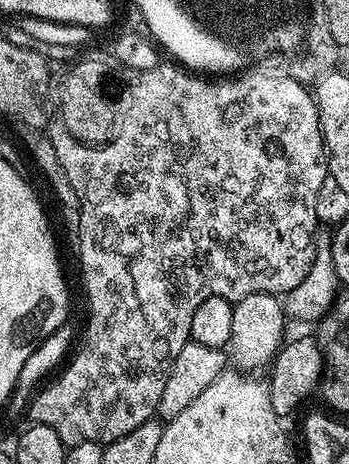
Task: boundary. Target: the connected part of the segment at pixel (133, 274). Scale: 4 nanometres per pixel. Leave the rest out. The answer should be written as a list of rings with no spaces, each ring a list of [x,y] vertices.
[[[92,57],[89,61],[82,60],[72,61],[65,68],[68,70],[57,81],[55,78],[51,82],[46,132],[66,171],[66,179],[70,179],[70,187],[74,187],[80,200],[80,273],[84,276],[84,289],[88,292],[88,326],[84,329],[84,338],[79,338],[80,350],[71,354],[72,362],[68,361],[59,370],[61,373],[57,381],[50,382],[31,398],[26,409],[35,424],[54,427],[65,447],[87,441],[109,445],[122,439],[122,435],[130,435],[134,427],[142,427],[142,423],[157,416],[170,367],[174,359],[178,359],[178,351],[182,351],[190,340],[190,322],[194,320],[194,311],[198,311],[198,306],[206,303],[206,299],[221,297],[235,303],[255,293],[287,295],[298,287],[298,283],[302,283],[302,279],[306,279],[318,244],[316,204],[320,201],[324,180],[327,182],[330,177],[316,98],[309,90],[307,93],[304,90],[307,88],[299,81],[276,71],[244,71],[239,75],[213,79],[176,63],[162,63],[150,71],[130,71],[130,67],[117,65],[112,59],[99,61]]]

